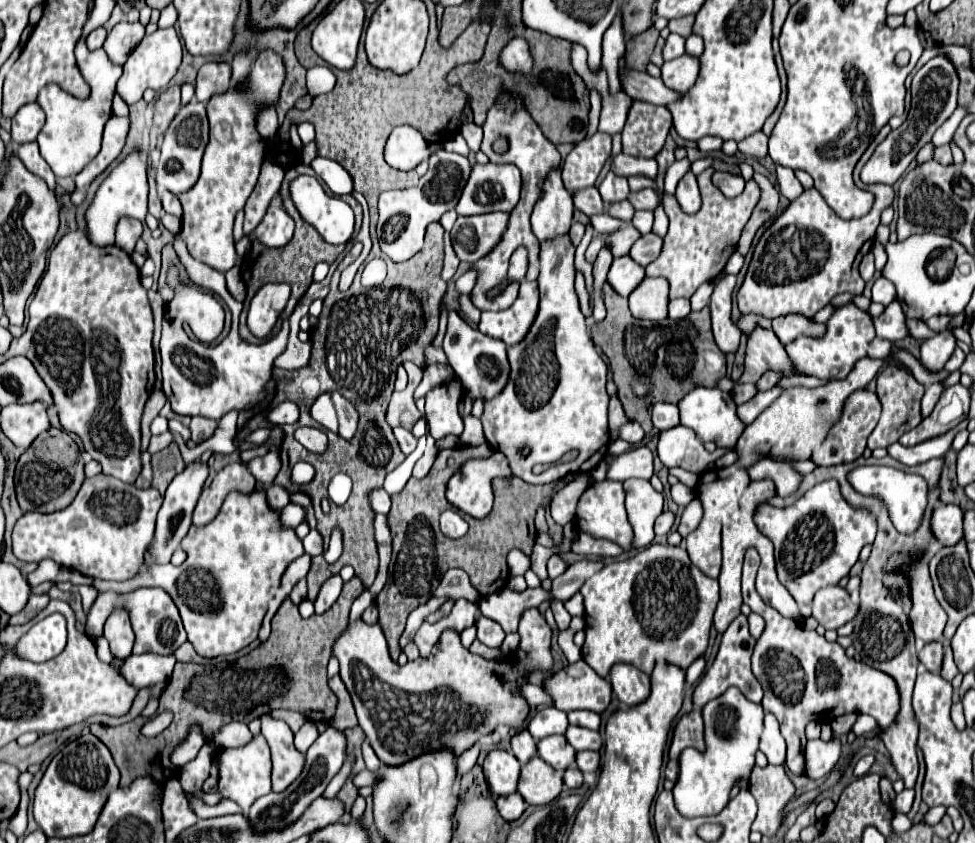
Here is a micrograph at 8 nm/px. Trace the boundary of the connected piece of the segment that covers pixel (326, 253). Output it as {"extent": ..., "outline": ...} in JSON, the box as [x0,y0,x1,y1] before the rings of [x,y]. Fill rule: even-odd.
{"extent":[241,181,343,317],"outline":[[[283,181],[281,185],[281,191],[283,195],[283,201],[285,201],[285,207],[289,211],[289,215],[295,219],[295,235],[293,239],[285,245],[285,247],[279,247],[279,249],[267,249],[267,247],[261,247],[261,243],[255,243],[251,245],[251,251],[247,253],[243,265],[241,265],[241,275],[245,277],[245,285],[247,285],[247,299],[251,299],[259,287],[267,285],[267,283],[289,283],[291,285],[291,297],[287,301],[287,307],[283,311],[283,317],[289,317],[291,311],[295,309],[297,301],[303,297],[303,293],[307,291],[307,287],[311,285],[313,281],[313,267],[319,263],[319,261],[327,261],[327,263],[333,263],[335,257],[343,251],[343,247],[335,247],[331,243],[327,243],[313,225],[309,225],[307,221],[301,219],[301,215],[297,213],[293,201],[289,199],[289,193],[287,193],[287,183]],[[257,247],[261,247],[259,255],[257,255]]]}

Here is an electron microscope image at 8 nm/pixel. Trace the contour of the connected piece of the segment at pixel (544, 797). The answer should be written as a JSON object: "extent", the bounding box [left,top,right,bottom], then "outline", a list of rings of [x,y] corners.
{"extent":[517,755,561,805],"outline":[[[537,755],[521,765],[517,791],[527,805],[547,805],[561,793],[561,789],[561,775],[553,767],[547,767],[547,763],[543,763]]]}

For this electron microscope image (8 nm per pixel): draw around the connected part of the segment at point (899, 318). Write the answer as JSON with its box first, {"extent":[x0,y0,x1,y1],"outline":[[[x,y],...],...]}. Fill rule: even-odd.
{"extent":[873,303,907,341],"outline":[[[899,303],[887,305],[885,311],[873,319],[873,325],[875,325],[875,335],[883,337],[887,341],[899,341],[899,339],[907,337],[905,315],[903,315]]]}

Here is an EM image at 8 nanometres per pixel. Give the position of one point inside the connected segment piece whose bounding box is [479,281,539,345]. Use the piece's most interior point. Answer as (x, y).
(509, 326)

